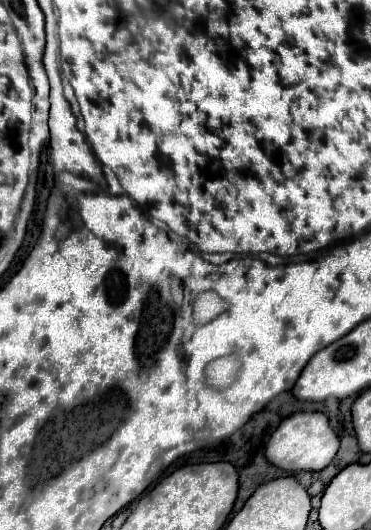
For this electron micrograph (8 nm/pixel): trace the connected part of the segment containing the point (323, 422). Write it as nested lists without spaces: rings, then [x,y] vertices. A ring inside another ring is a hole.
[[[296,412],[282,420],[282,424],[276,428],[272,438],[266,446],[266,458],[286,470],[286,472],[298,472],[298,470],[322,470],[326,468],[332,458],[336,456],[340,448],[338,434],[330,428],[328,416],[322,412]]]

